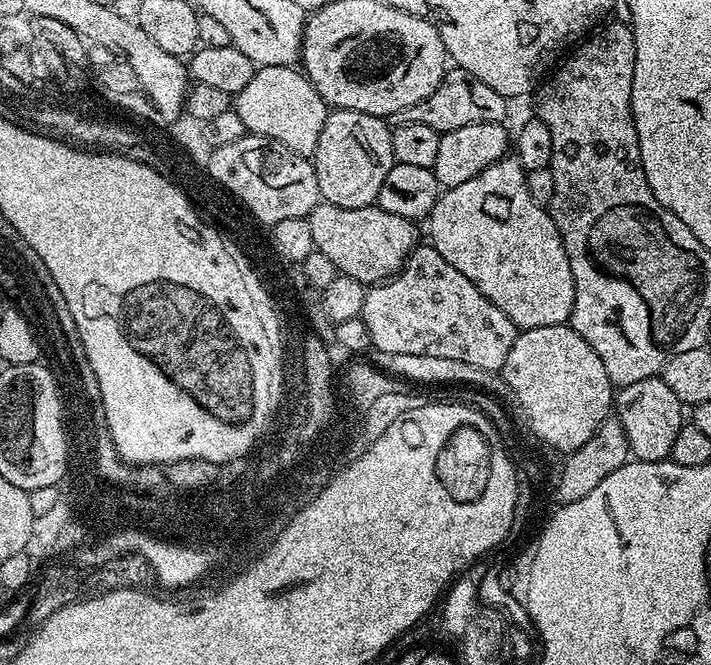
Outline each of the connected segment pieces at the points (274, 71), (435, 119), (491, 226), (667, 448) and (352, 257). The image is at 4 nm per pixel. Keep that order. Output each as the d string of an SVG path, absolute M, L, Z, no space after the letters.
M266 66L257 67L250 82L234 96L234 111L251 135L277 140L300 156L311 157L330 109L299 67Z
M452 66L445 71L442 82L434 90L434 94L430 94L430 98L414 106L406 106L386 119L392 126L406 122L422 122L422 126L434 126L434 130L441 133L459 130L462 126L474 126L474 122L499 124L505 119L503 116L508 112L508 104L509 101L502 94L490 90L486 82L478 82L474 74Z
M505 158L494 162L494 166L482 170L482 174L478 174L478 178L470 178L470 182L462 182L462 186L443 189L440 197L434 202L432 213L426 218L427 224L429 236L427 239L432 247L438 250L438 254L442 254L442 258L446 258L446 262L450 262L450 266L454 266L454 270L466 274L466 278L470 278L470 282L474 282L474 286L478 286L478 290L482 290L482 294L486 298L490 298L490 302L494 302L494 306L498 306L498 310L502 310L502 314L506 314L506 318L510 318L510 322L514 322L517 329L558 326L571 321L572 307L574 306L574 274L570 270L570 258L566 258L564 243L558 234L558 226L554 226L551 211L545 205L534 202L528 189L525 168L517 159Z
M655 375L619 389L614 396L614 416L626 430L629 453L635 459L654 462L671 457L674 438L678 438L678 430L686 423L686 408L678 394Z
M321 202L307 219L313 249L326 254L326 258L334 262L339 275L354 278L365 286L382 284L396 275L418 244L417 225L413 221L398 218L398 214L386 214L386 210L379 206L343 208Z

